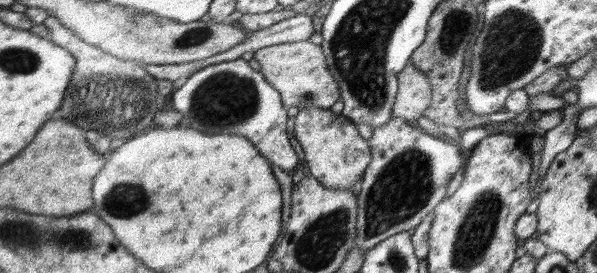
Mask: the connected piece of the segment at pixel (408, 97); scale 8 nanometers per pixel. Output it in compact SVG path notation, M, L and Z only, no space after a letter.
M404 67L398 74L398 91L392 104L392 118L414 121L423 115L430 105L432 87L422 71L412 67Z

